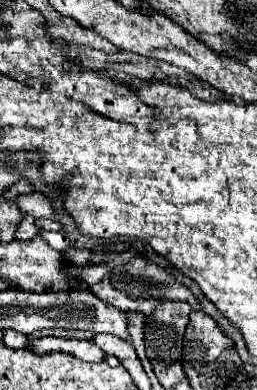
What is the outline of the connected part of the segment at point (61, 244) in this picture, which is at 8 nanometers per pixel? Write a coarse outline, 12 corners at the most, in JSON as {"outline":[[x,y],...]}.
{"outline":[[43,231],[43,237],[61,253],[71,247],[63,231]]}

